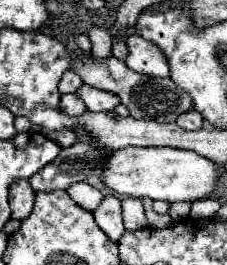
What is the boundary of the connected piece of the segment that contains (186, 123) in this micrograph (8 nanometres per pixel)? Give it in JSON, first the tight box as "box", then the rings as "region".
{"box":[177,111,203,131],"region":[[[197,111],[183,113],[183,115],[179,115],[179,119],[177,119],[177,125],[179,125],[181,129],[189,129],[189,131],[201,129],[201,123],[203,123],[203,117],[201,117],[201,113],[197,113]]]}

